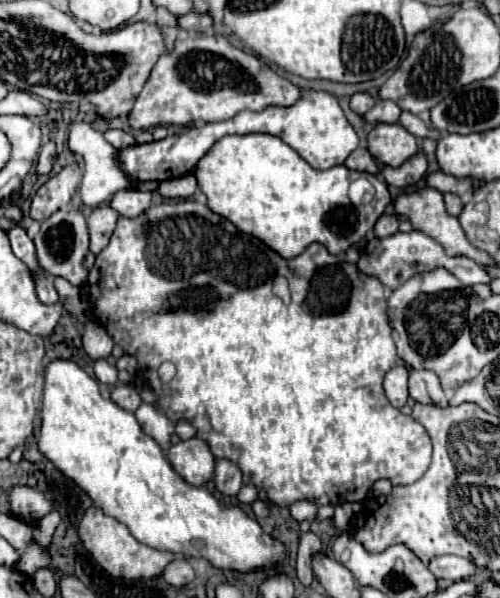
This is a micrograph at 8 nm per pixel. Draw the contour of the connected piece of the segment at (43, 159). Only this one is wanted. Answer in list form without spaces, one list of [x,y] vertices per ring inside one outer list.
[[[50,141],[50,143],[42,145],[42,149],[40,149],[36,173],[38,173],[38,175],[50,173],[50,169],[54,167],[54,163],[56,163],[56,147],[54,147],[54,141]]]

